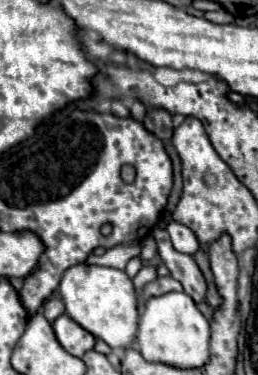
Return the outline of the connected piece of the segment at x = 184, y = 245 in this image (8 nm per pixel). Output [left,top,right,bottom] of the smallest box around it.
[166,222,200,256]

